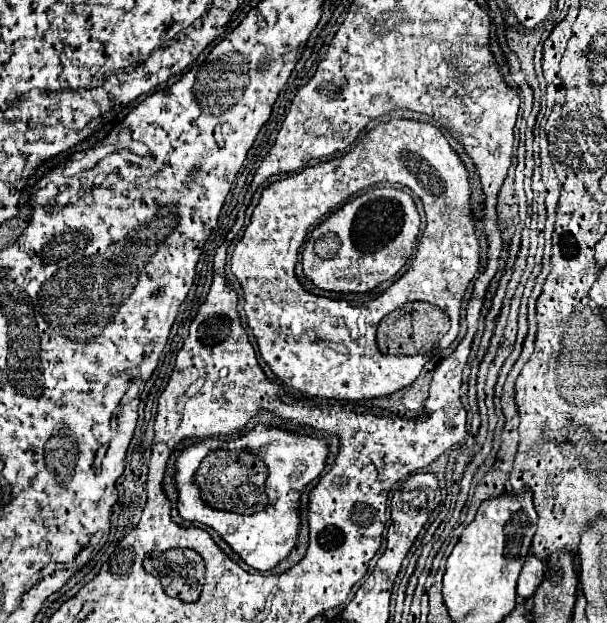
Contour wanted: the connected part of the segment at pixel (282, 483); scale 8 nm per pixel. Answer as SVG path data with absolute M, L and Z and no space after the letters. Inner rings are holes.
M257 423L249 433L233 437L223 443L223 439L207 439L199 443L191 443L181 449L177 461L175 461L175 487L179 491L177 499L177 511L181 519L195 523L195 525L207 525L215 529L221 539L255 571L271 571L275 565L279 565L295 547L297 535L299 535L299 525L301 525L301 495L305 487L321 475L325 469L325 459L329 455L329 445L325 439L311 439L301 433L293 433L281 427L273 425L261 425ZM213 449L251 449L255 455L263 457L263 461L269 467L269 477L265 483L265 491L269 495L269 505L255 513L255 515L239 515L239 513L229 513L229 511L219 511L211 509L201 501L199 489L193 483L195 471L199 469L201 461L209 451Z

